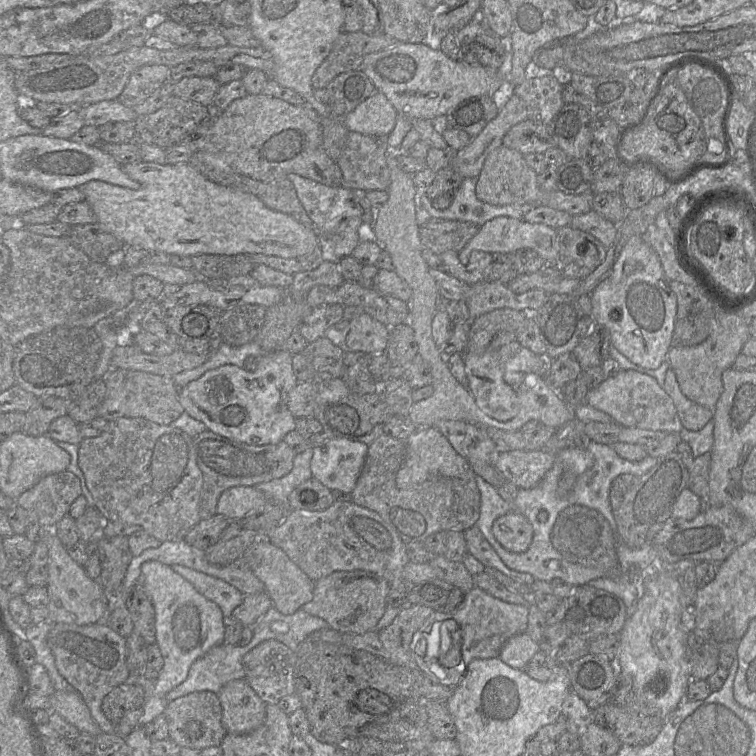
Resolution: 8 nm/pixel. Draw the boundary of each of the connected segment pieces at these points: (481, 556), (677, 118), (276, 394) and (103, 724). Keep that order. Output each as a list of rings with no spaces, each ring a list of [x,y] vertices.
[[[476,526],[463,531],[463,533],[467,545],[467,553],[473,555],[486,568],[495,568],[514,580],[527,585],[534,583],[535,579],[532,575],[507,567]]]
[[[673,69],[665,77],[648,119],[624,137],[621,152],[625,163],[643,157],[652,158],[674,180],[701,162],[706,152],[706,134],[701,119],[689,104],[678,83],[678,69]]]
[[[281,349],[264,353],[254,371],[232,364],[207,371],[179,389],[179,402],[184,411],[215,434],[249,445],[279,443],[296,428],[296,418],[287,405],[289,392],[298,384],[292,357],[293,354]]]
[[[54,623],[46,640],[59,674],[81,695],[102,732],[117,735],[117,726],[106,718],[101,705],[103,698],[130,676],[126,664],[126,638],[105,623]]]

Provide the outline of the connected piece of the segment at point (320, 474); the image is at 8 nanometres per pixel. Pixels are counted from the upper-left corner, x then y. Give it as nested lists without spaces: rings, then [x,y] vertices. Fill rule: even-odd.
[[[333,438],[316,446],[310,463],[312,476],[330,490],[352,493],[364,467],[368,445]]]

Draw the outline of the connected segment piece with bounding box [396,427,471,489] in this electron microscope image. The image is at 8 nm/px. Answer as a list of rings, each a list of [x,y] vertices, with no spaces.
[[[418,427],[418,430],[406,439],[407,454],[396,475],[396,486],[409,489],[434,477],[456,477],[471,468],[469,462],[450,444],[449,440],[435,427]]]

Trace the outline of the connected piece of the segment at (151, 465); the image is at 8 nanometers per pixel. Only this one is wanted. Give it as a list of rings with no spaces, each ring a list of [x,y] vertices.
[[[118,418],[110,421],[107,429],[99,436],[86,438],[78,445],[78,466],[81,469],[87,488],[93,497],[95,507],[108,521],[119,521],[129,525],[139,525],[142,530],[159,541],[175,541],[184,539],[185,536],[200,521],[200,499],[203,486],[203,476],[197,465],[196,450],[193,445],[193,437],[172,425],[159,425],[144,418]]]

